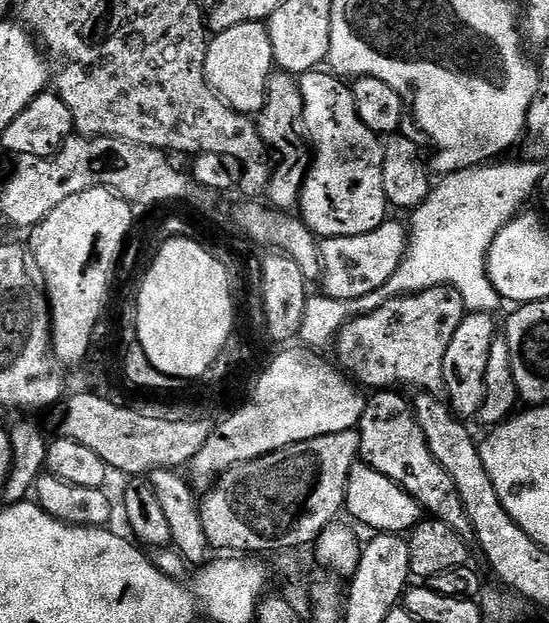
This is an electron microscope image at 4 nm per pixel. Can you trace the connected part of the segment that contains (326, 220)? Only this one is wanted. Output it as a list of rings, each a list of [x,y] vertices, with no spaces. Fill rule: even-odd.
[[[321,69],[312,70],[297,79],[302,93],[302,125],[312,147],[312,161],[302,186],[300,217],[319,239],[340,236],[360,236],[372,232],[381,222],[387,221],[388,203],[382,187],[382,147],[379,135],[373,134],[356,112],[354,97],[347,83],[322,74]]]

